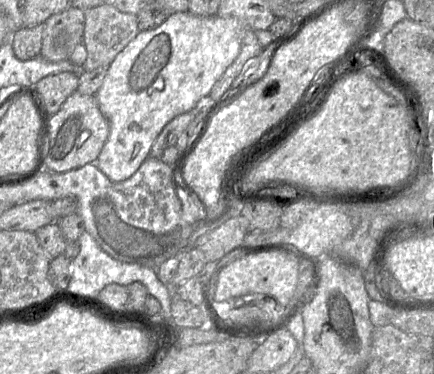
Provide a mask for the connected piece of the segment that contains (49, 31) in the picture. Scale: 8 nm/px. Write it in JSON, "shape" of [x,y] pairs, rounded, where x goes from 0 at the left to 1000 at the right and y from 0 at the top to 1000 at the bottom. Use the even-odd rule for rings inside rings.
{"shape":[[[161,13],[101,59],[92,150],[118,166],[159,158],[173,126],[191,115],[194,27]]]}

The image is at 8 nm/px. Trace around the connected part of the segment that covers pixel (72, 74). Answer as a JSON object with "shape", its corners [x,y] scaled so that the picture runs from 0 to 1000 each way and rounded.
{"shape":[[[152,190],[113,201],[78,230],[85,235],[104,297],[129,305],[157,257],[171,249],[182,225],[182,190]]]}

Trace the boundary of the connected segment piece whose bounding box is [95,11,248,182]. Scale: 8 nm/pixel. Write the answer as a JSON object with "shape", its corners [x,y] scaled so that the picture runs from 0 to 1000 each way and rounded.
{"shape":[[[433,29],[396,35],[369,70],[320,83],[251,174],[233,233],[219,249],[230,297],[251,332],[251,364],[221,444],[258,484],[300,476],[343,420],[346,401],[376,342],[406,310],[433,299],[468,270],[482,273],[493,225],[546,155],[565,70],[544,48],[505,40],[456,43]]]}

